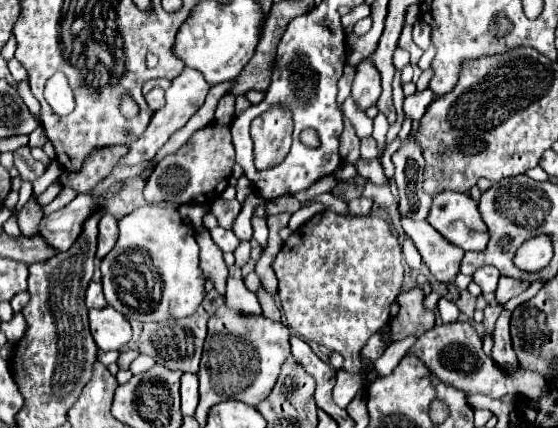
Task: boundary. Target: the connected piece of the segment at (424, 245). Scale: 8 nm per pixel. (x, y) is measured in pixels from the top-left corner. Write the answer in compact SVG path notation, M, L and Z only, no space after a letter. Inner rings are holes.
M401 220L401 226L405 234L415 242L431 274L439 282L453 282L453 278L459 272L459 262L465 252L457 248L455 244L447 242L429 222Z

